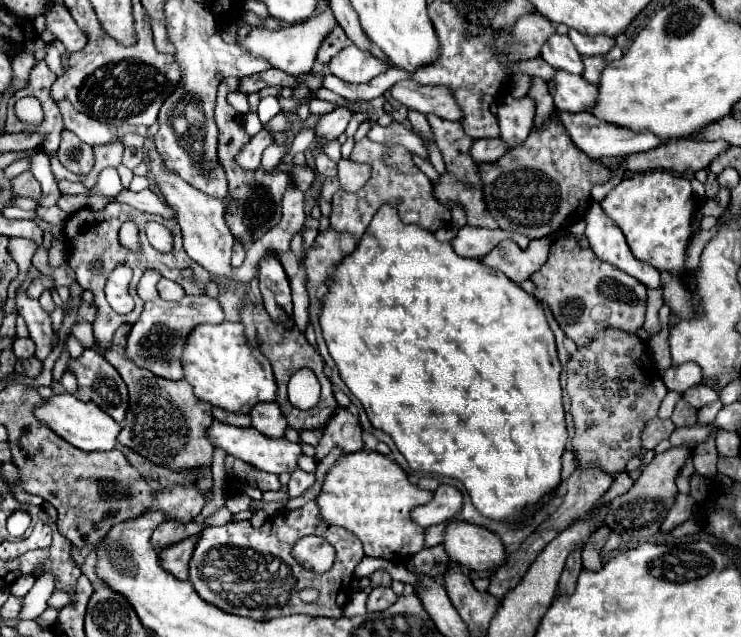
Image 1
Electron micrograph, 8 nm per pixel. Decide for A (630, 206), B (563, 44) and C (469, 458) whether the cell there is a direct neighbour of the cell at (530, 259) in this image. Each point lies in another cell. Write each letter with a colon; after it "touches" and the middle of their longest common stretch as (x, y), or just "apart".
A: apart
B: apart
C: touches (500, 271)

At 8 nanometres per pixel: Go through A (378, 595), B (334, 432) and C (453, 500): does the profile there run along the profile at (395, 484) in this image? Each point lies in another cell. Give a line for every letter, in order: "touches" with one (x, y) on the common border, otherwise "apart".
A: apart
B: touches (353, 453)
C: touches (417, 507)

